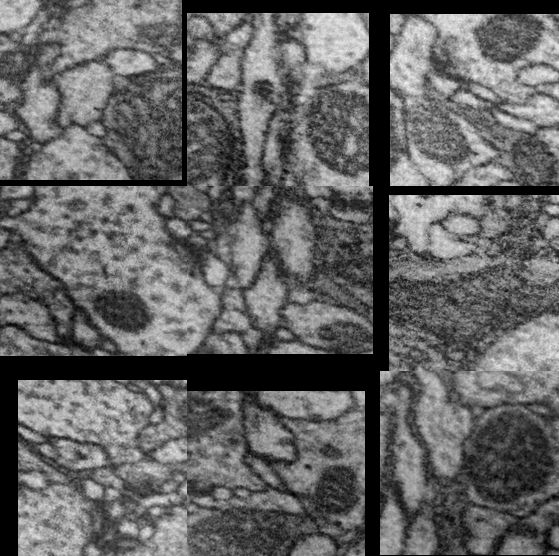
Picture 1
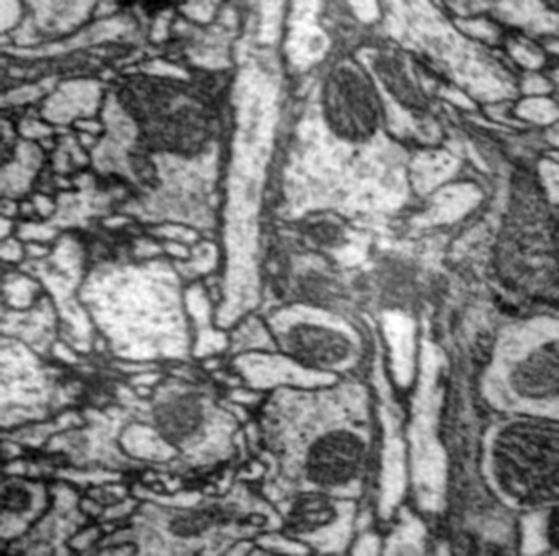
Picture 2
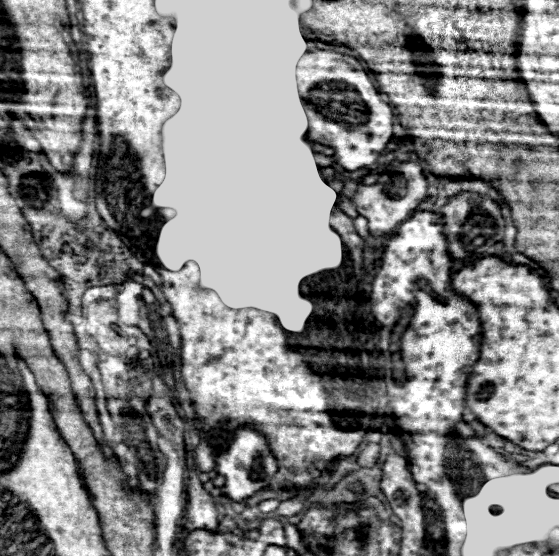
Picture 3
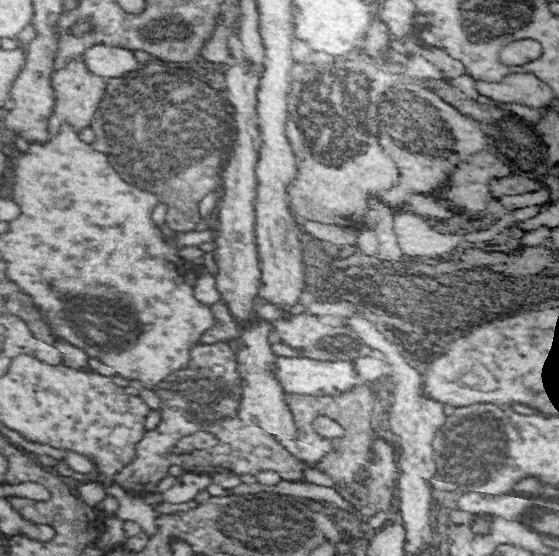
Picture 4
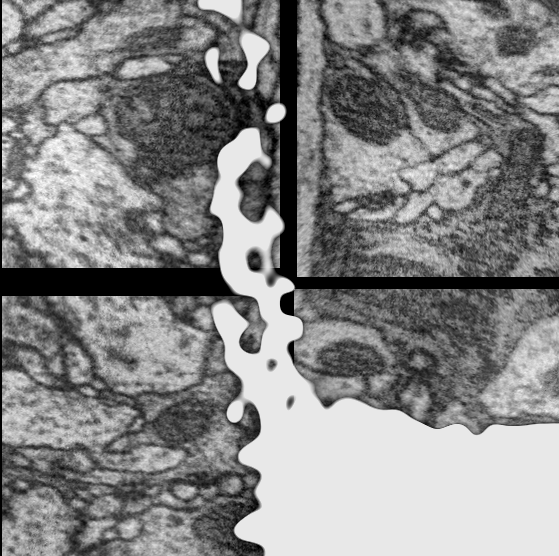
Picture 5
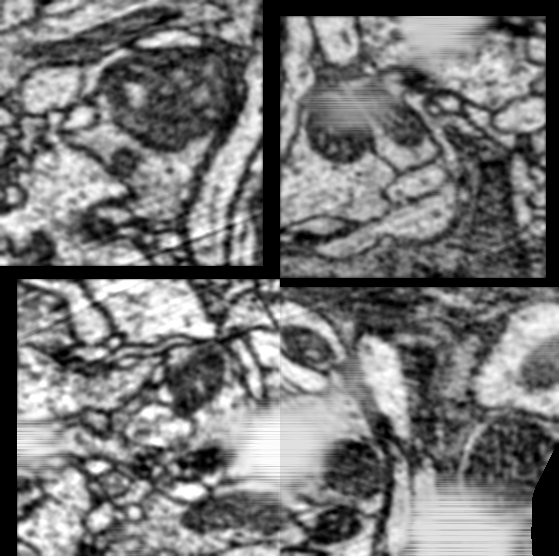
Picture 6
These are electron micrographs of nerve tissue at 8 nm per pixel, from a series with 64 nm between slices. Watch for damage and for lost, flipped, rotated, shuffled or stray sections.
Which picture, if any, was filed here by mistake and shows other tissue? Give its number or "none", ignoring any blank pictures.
3

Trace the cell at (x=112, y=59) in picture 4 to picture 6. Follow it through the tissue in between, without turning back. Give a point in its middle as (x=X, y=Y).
(x=163, y=39)

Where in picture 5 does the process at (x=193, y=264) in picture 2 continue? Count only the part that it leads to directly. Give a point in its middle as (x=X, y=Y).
(x=197, y=260)

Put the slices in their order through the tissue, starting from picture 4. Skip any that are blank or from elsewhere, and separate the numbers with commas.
4, 1, 5, 6, 2

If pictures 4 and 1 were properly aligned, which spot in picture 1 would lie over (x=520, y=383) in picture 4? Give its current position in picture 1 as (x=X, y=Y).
(x=543, y=387)

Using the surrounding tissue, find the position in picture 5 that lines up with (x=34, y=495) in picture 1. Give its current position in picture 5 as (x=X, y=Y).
(x=12, y=503)

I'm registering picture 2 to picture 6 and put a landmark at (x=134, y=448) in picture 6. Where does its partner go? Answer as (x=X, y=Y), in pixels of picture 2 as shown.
(x=127, y=462)

